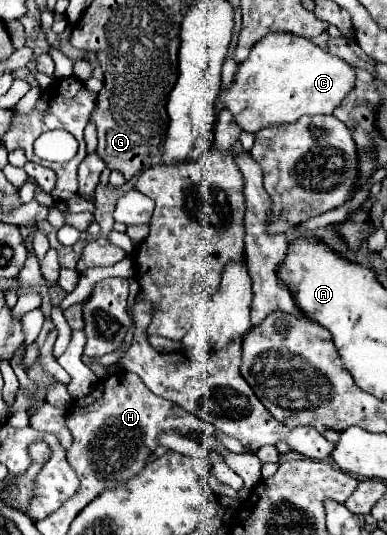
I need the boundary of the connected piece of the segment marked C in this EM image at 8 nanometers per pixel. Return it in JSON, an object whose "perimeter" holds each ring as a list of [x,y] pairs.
{"perimeter":[[[270,32],[260,42],[256,42],[244,62],[240,62],[232,84],[220,92],[220,100],[226,110],[232,112],[236,124],[242,130],[258,132],[272,124],[286,124],[296,122],[302,116],[314,114],[332,114],[332,110],[340,104],[340,100],[352,90],[354,84],[354,70],[352,66],[316,46],[312,40],[290,34],[290,32]]]}

